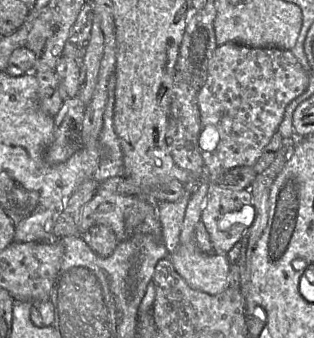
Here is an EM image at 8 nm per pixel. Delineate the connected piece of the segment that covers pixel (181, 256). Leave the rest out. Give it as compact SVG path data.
M199 182L196 186L187 187L191 189L191 196L186 207L179 243L177 248L170 254L170 260L175 271L192 289L209 295L220 294L229 287L228 276L231 262L227 255L204 253L196 240L196 227L201 220L209 184L207 182Z

